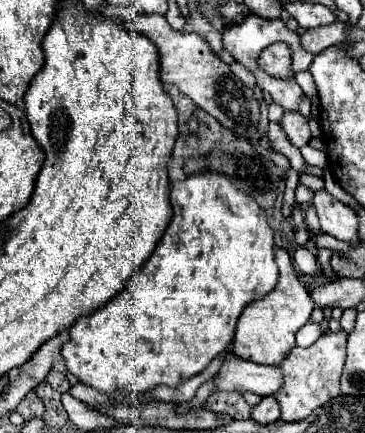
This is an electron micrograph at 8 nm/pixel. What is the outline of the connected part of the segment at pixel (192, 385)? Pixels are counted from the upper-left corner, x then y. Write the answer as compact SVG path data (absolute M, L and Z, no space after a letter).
M230 344L226 350L222 350L222 352L208 364L208 368L206 368L204 372L200 372L198 376L194 376L194 378L182 382L182 384L176 386L176 388L158 386L156 390L148 392L148 396L154 396L156 400L164 400L164 402L174 402L174 404L182 404L182 402L192 400L192 398L194 398L194 392L198 390L198 386L200 386L202 382L206 382L208 378L212 378L212 376L218 372L218 366L222 366L222 356L226 356L226 352L230 352L230 350L232 350L232 344Z

